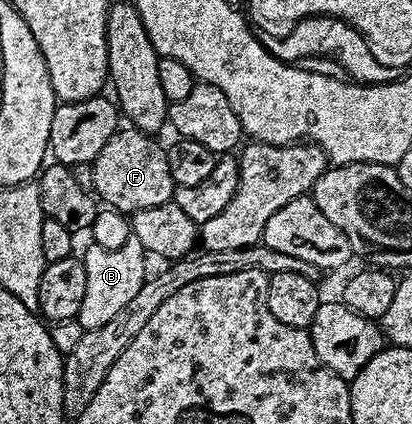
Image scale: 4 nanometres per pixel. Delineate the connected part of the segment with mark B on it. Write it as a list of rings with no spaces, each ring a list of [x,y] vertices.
[[[132,235],[128,238],[118,251],[102,250],[93,243],[87,247],[85,254],[82,254],[86,266],[86,293],[76,319],[85,331],[97,329],[103,323],[110,322],[115,314],[118,314],[118,311],[122,310],[135,294],[138,294],[138,290],[144,285],[148,276],[146,273],[148,253],[137,236]]]

